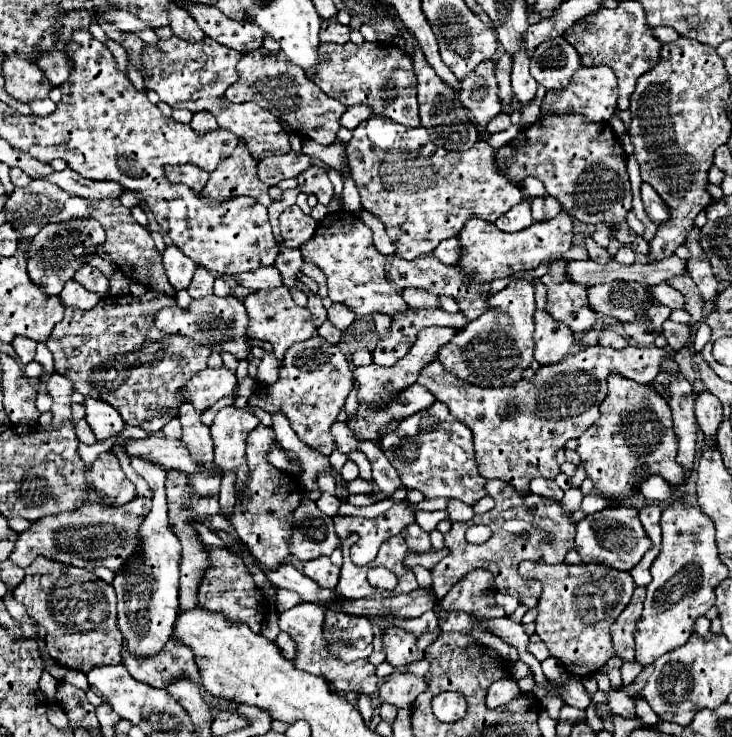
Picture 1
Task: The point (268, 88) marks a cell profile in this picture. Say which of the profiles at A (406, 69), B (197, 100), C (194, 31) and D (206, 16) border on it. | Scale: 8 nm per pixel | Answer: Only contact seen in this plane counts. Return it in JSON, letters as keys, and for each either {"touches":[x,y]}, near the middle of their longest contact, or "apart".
{"A":{"touches":[327,94]},"B":{"touches":[248,101]},"C":"apart","D":{"touches":[253,50]}}

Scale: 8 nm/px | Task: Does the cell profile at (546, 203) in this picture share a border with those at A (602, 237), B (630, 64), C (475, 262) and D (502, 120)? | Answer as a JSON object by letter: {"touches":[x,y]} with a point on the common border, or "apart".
{"A":"apart","B":"apart","C":{"touches":[549,218]},"D":"apart"}

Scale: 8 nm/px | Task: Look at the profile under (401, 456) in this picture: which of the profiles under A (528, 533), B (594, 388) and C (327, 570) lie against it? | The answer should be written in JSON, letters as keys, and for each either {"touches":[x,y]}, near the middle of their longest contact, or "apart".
{"A":{"touches":[485,488]},"B":{"touches":[471,434]},"C":"apart"}

